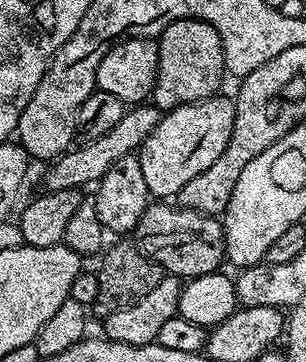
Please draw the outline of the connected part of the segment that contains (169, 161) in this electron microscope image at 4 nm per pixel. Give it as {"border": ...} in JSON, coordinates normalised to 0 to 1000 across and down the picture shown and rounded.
{"border":[[[732,260],[539,307],[516,348],[503,348],[451,412],[487,544],[585,544],[595,514],[608,514],[621,492],[647,492],[660,470],[699,459],[699,448],[712,448],[712,425],[739,414],[739,392],[752,392],[758,378],[768,312],[768,285],[748,268],[742,276]]]}

